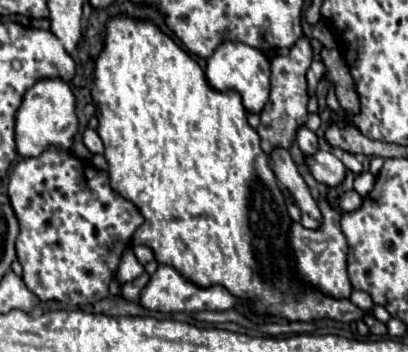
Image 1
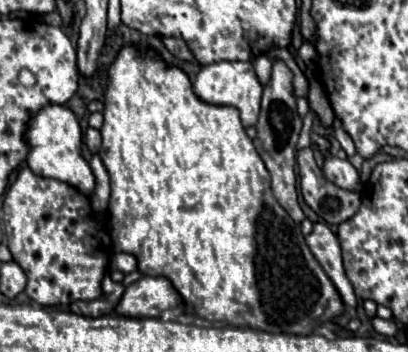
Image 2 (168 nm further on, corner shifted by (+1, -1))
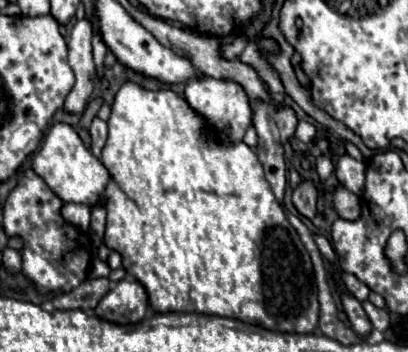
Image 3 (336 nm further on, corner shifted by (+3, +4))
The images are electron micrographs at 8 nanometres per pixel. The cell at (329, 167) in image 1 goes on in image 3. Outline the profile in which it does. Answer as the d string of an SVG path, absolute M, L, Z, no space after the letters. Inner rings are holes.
M342 155L336 161L336 177L340 185L344 185L348 191L356 195L364 191L364 171L366 171L366 165L352 159L350 155Z

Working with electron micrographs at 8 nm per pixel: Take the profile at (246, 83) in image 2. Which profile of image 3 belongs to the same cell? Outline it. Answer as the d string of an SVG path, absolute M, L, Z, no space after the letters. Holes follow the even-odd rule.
M196 75L186 83L184 91L186 101L192 105L194 111L206 117L208 125L214 127L214 131L230 143L242 141L246 129L252 125L252 109L250 109L250 97L246 95L244 87L230 79L214 79L208 75Z

